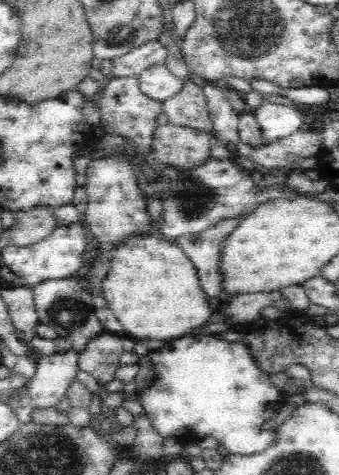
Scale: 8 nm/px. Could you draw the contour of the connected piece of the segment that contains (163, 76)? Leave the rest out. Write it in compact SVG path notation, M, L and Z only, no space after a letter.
M165 63L149 67L137 78L141 90L159 102L174 97L179 91L182 91L186 83L172 73Z

